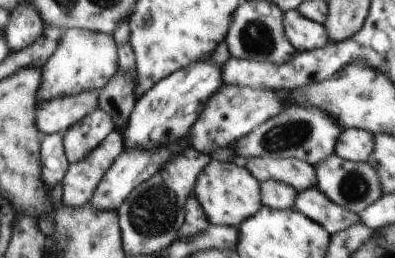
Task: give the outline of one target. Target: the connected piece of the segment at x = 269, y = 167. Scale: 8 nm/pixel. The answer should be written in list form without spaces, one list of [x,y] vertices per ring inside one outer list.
[[[258,157],[258,159],[250,159],[244,166],[259,182],[268,179],[282,181],[298,192],[317,187],[315,166],[302,159],[260,159]]]

